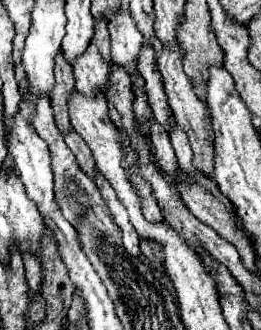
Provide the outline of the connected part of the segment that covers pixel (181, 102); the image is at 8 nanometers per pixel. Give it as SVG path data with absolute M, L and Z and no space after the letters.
M178 48L164 50L162 56L158 58L158 68L160 68L160 74L164 78L164 90L166 90L166 96L168 96L168 104L172 108L178 124L186 130L186 134L190 138L190 144L192 144L192 150L194 150L194 168L212 178L212 170L214 170L214 166L212 166L214 132L212 132L212 124L210 124L210 114L206 110L206 104L202 104L196 98L196 94L192 90L192 84L186 78L186 72L182 68L182 52Z

